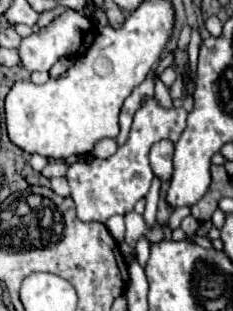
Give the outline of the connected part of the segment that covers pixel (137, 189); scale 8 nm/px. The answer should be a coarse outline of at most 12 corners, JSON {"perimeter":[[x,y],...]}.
{"perimeter":[[147,98],[111,158],[77,160],[65,178],[81,222],[107,222],[147,196],[147,158],[177,142],[185,108]]}

